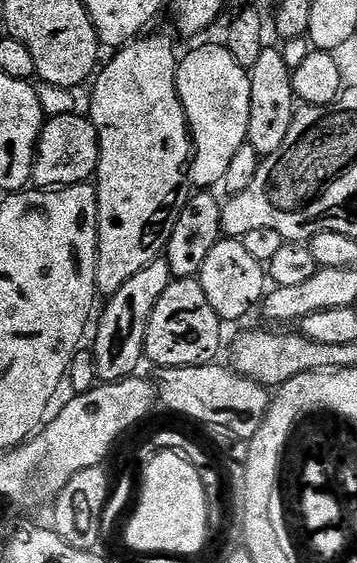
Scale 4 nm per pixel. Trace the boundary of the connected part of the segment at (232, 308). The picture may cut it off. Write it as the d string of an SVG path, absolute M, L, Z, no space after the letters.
M221 238L210 254L207 255L203 262L200 273L198 275L200 285L202 286L202 294L206 294L207 301L210 306L214 306L214 314L220 316L221 321L240 320L252 307L259 305L266 295L266 268L258 262L258 258L252 257L246 250L243 239L240 238Z

